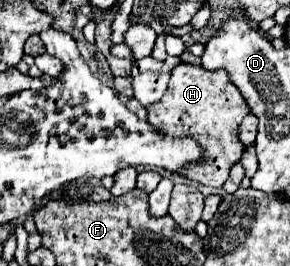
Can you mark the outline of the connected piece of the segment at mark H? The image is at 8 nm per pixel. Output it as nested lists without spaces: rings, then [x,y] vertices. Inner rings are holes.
[[[178,64],[172,70],[166,94],[146,108],[148,122],[160,128],[168,138],[194,138],[198,140],[208,160],[185,166],[180,174],[174,176],[174,182],[198,182],[214,188],[222,188],[228,178],[230,168],[240,162],[244,146],[238,140],[238,126],[244,116],[250,112],[240,90],[230,82],[226,70],[204,70],[194,64]]]

